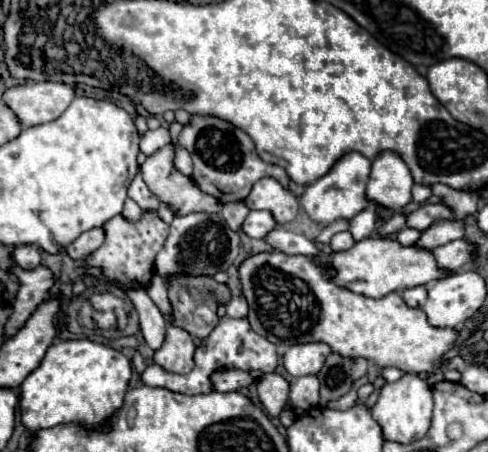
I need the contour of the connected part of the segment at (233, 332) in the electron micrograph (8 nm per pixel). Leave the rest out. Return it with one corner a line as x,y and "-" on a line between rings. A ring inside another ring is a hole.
223,316
219,320
217,328
203,340
203,344
205,344
205,348
197,348
197,352
195,352
195,368
189,374
167,374
161,366
151,364
141,374
143,384
161,386
161,388
167,388
167,390
179,392
179,394
207,394
211,390
209,376
211,376
211,372
215,372
221,366
233,366
233,368
239,368
245,372
249,372
249,370
275,372
275,368
277,368
279,358
275,352
275,344
271,344
267,338
261,338
257,332
253,332
247,318
235,320
235,318

